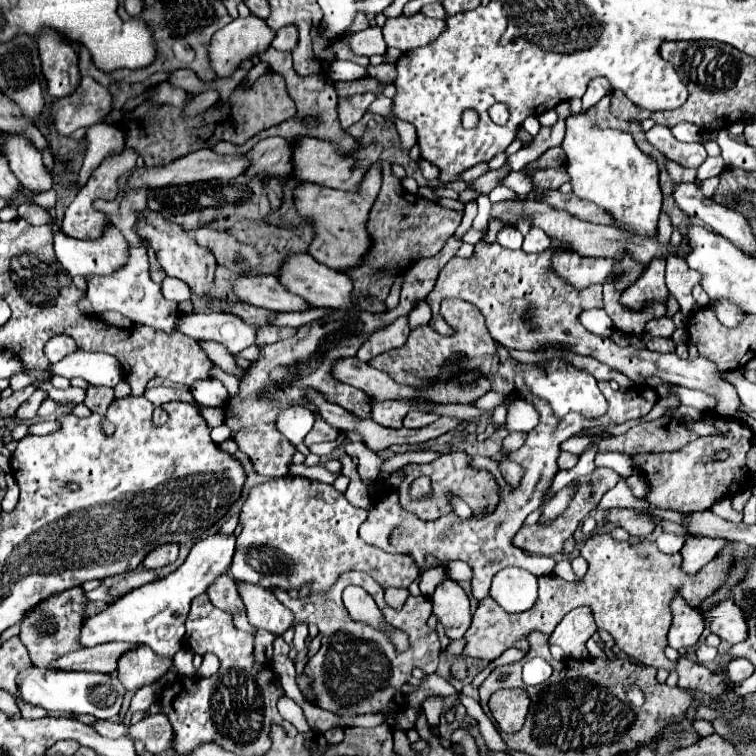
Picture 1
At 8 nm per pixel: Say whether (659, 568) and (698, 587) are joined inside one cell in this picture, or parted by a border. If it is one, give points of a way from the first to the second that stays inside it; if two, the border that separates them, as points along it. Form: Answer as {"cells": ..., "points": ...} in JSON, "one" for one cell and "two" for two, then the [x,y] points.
{"cells":"one","points":[[678,576]]}

